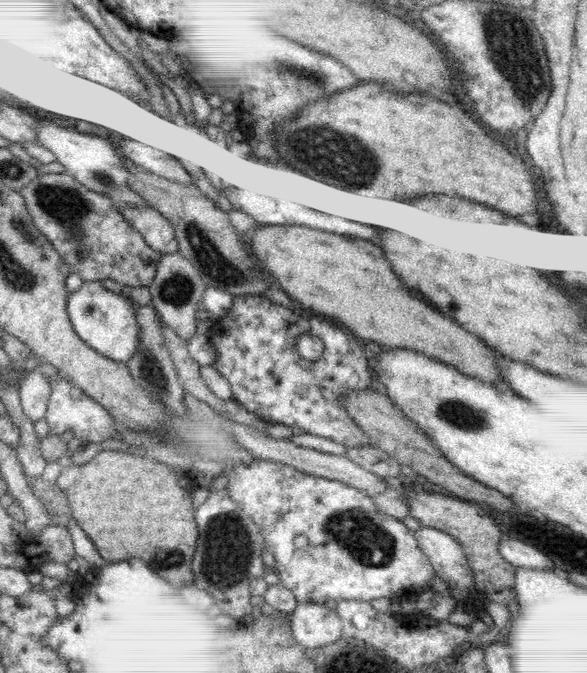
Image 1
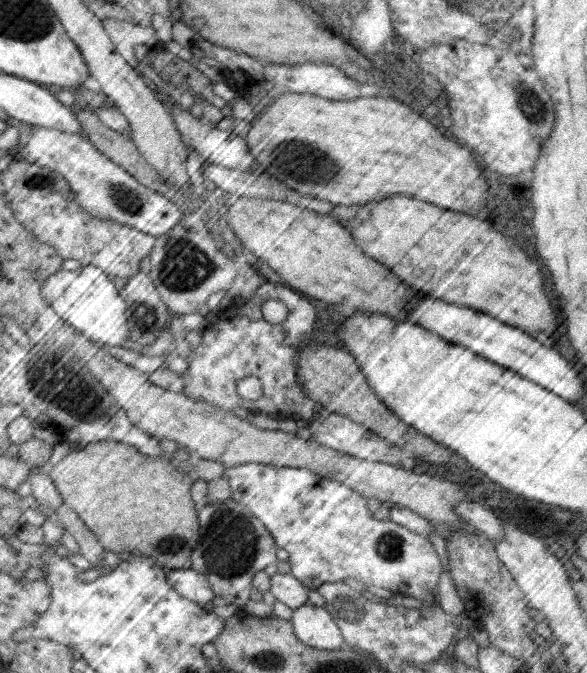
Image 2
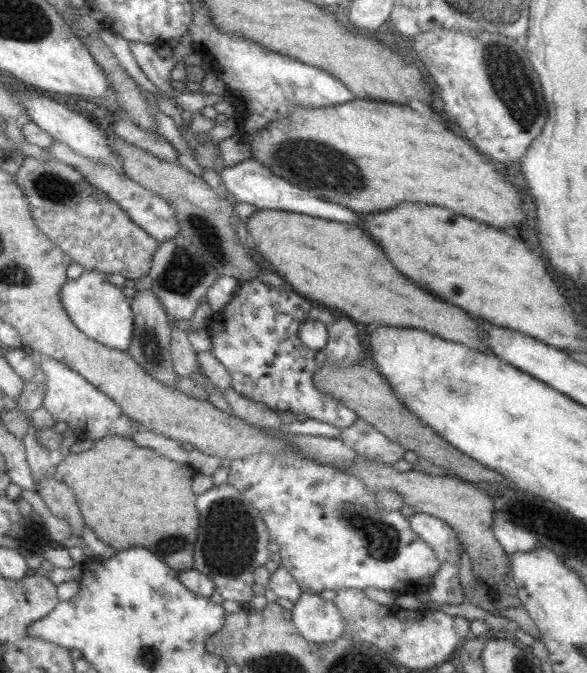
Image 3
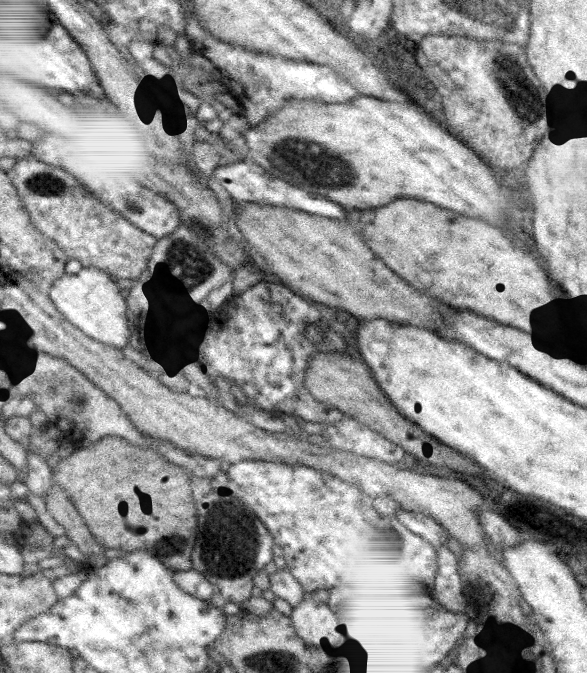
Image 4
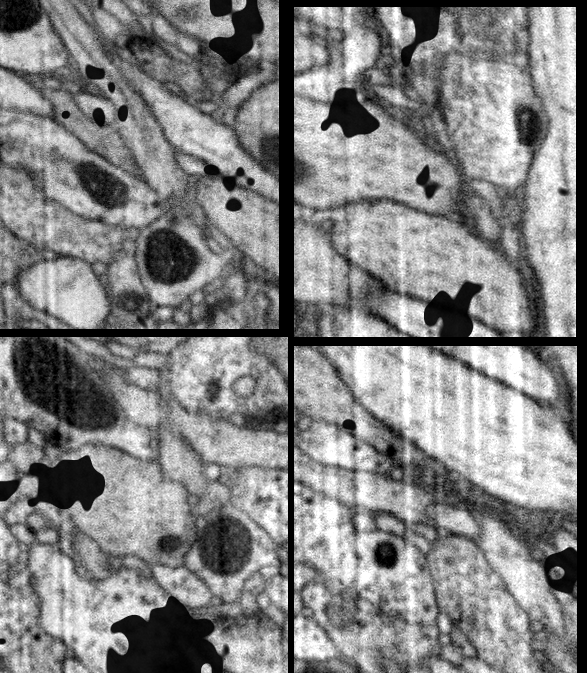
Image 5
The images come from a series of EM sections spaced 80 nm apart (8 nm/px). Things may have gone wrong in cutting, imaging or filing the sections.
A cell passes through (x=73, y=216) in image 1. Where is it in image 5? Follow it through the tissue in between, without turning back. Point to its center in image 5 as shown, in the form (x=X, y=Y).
(x=39, y=222)

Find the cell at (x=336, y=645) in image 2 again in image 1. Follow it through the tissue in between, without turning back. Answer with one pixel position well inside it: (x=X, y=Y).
(x=313, y=627)

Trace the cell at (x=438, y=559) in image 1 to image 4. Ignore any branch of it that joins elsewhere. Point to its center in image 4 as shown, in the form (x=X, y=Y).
(x=416, y=523)

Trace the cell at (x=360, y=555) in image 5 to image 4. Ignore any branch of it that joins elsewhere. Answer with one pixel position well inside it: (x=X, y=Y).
(x=331, y=536)

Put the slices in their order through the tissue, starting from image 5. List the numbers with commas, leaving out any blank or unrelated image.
5, 2, 4, 3, 1

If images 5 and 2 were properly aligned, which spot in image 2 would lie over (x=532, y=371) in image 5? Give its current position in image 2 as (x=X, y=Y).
(x=542, y=362)

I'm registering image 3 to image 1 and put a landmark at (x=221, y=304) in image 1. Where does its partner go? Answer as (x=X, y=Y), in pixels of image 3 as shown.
(x=224, y=293)

